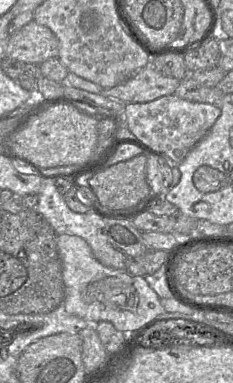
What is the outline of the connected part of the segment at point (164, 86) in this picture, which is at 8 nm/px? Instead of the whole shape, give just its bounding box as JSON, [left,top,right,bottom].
[101,63,180,103]

